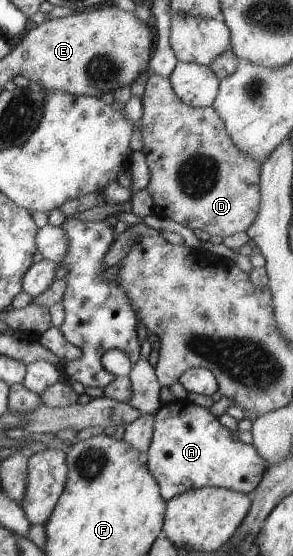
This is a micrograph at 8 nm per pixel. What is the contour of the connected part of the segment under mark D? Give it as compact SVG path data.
M151 74L141 97L142 146L139 150L145 155L151 173L146 189L153 200L153 214L179 223L191 231L200 229L222 238L245 231L259 211L260 166L233 145L223 122L211 106L197 108L183 103L173 93L168 77Z

